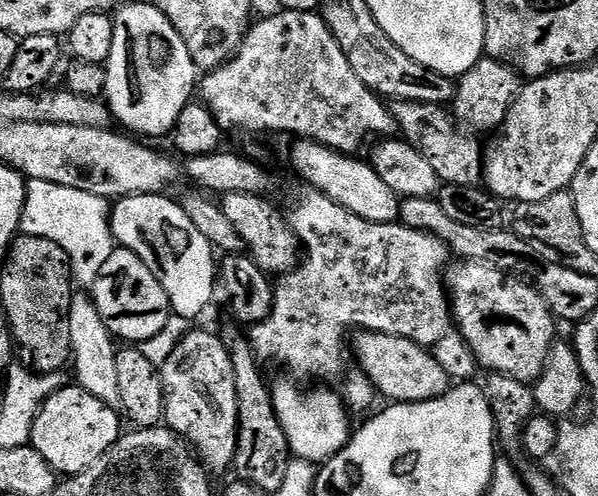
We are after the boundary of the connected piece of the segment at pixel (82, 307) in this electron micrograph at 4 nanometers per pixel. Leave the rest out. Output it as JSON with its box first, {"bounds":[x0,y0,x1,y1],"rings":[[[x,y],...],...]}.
{"bounds":[68,291,120,407],"rings":[[[84,291],[73,292],[68,316],[68,338],[72,348],[71,364],[76,364],[75,380],[94,399],[102,399],[102,403],[116,407],[120,404],[118,395],[118,363],[116,362],[117,342],[112,332],[106,327],[102,315],[98,315],[98,307],[91,296]]]}

